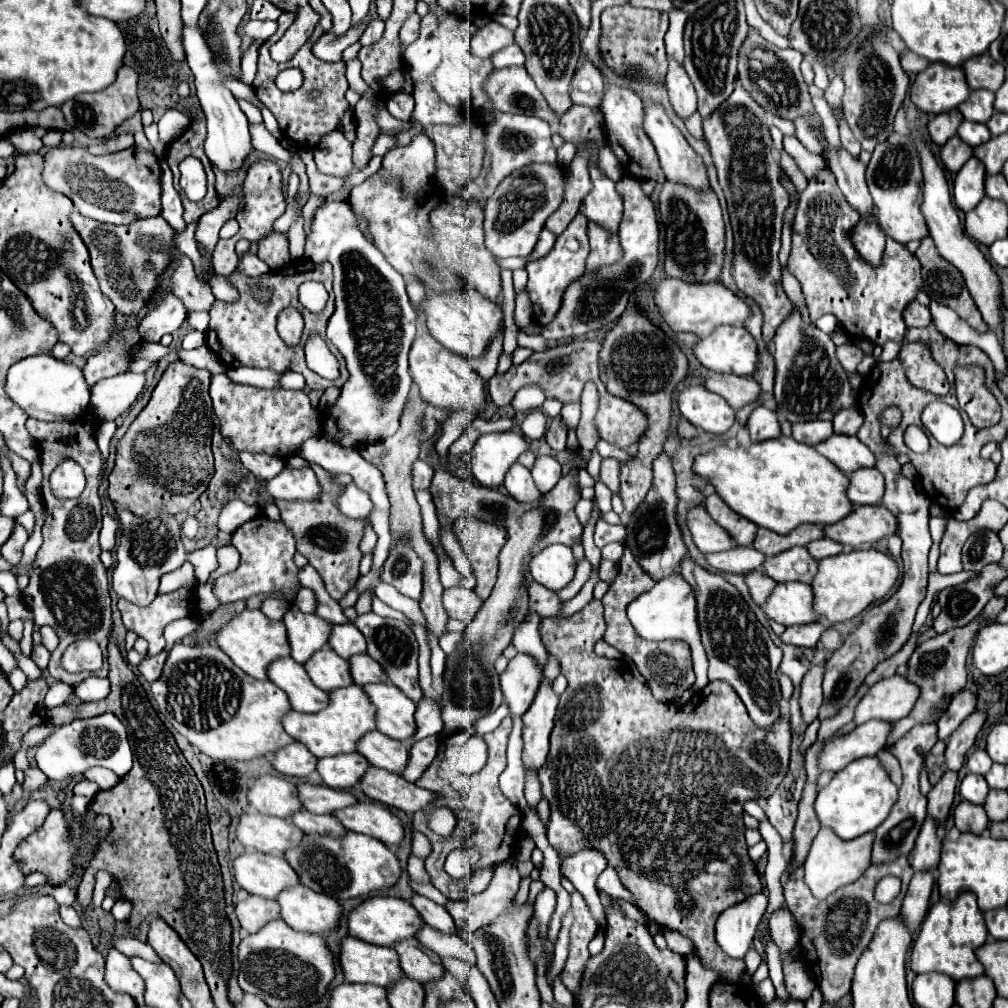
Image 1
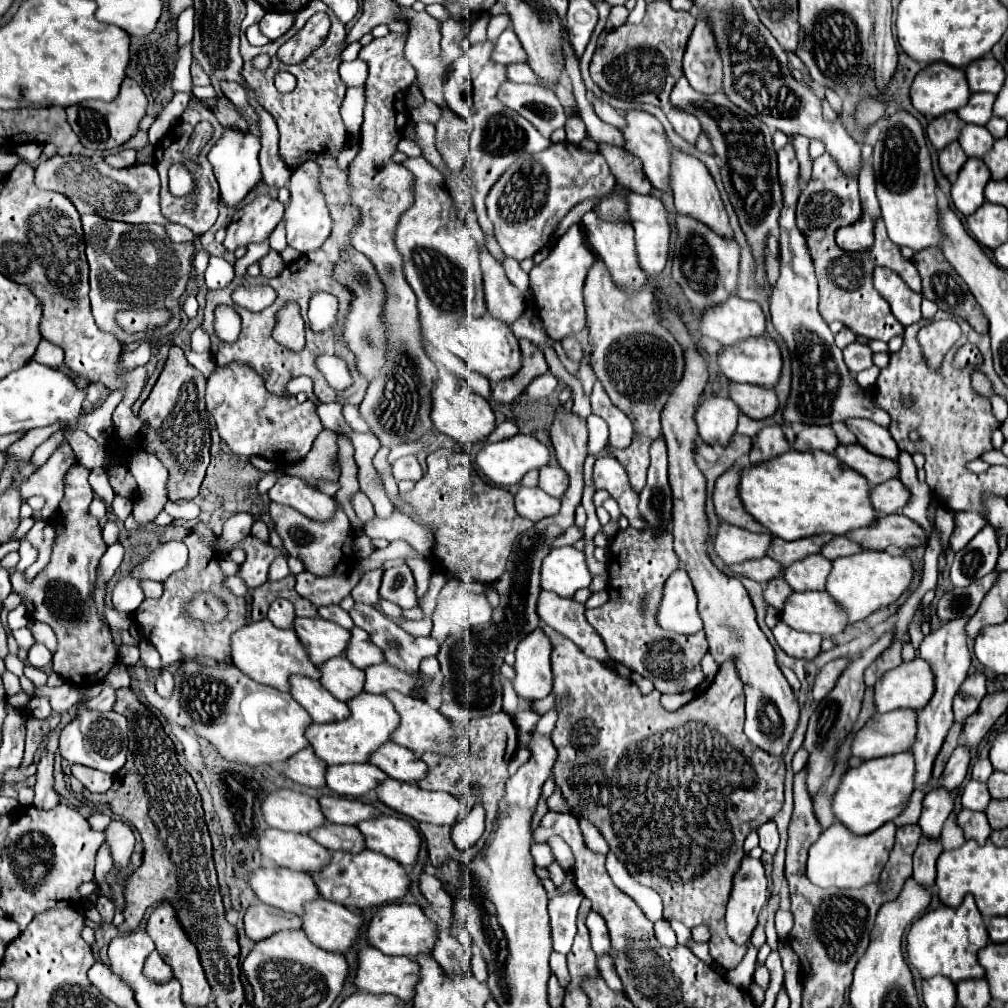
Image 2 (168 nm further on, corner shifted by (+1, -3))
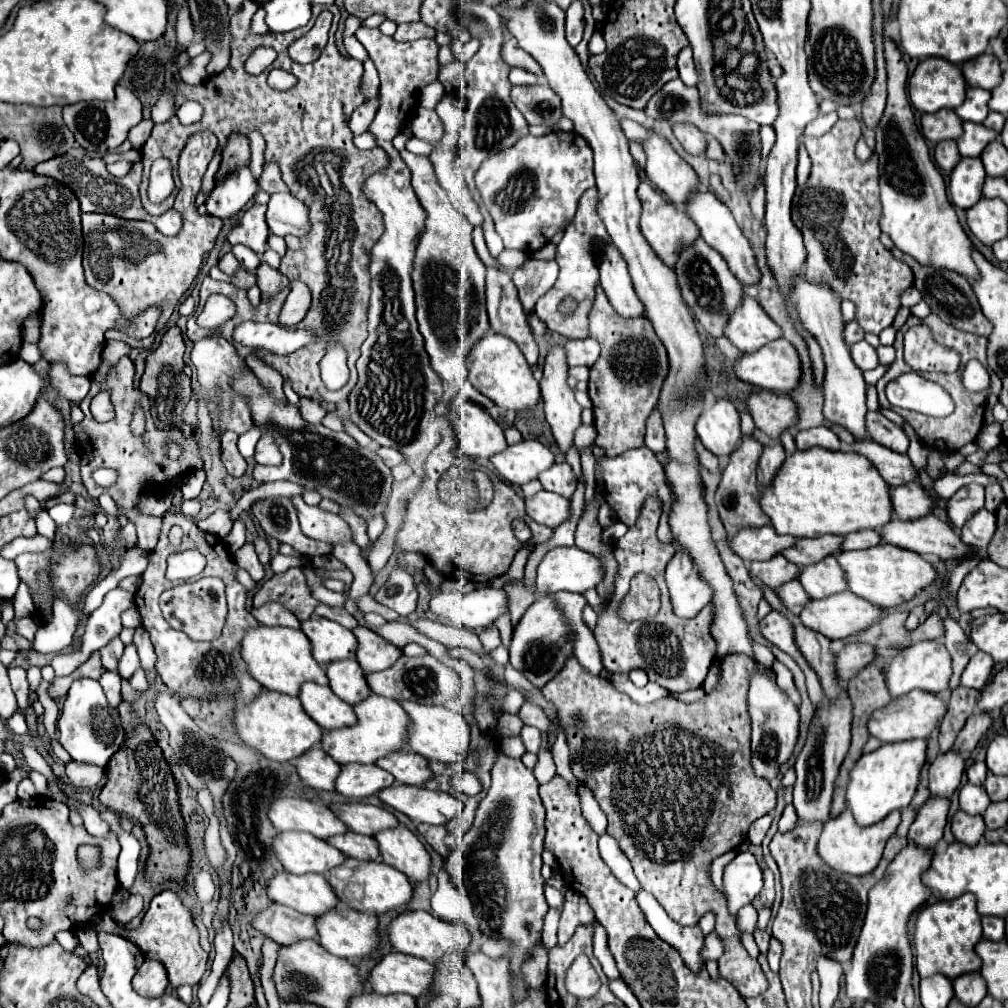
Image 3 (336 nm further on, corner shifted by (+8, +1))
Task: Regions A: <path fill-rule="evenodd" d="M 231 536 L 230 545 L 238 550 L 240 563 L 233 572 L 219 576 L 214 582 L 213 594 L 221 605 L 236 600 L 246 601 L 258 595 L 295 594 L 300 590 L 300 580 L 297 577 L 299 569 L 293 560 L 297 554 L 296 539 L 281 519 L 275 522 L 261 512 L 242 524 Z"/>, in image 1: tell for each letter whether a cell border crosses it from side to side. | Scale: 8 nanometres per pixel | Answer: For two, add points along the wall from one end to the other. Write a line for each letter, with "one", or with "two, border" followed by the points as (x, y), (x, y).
A: one

